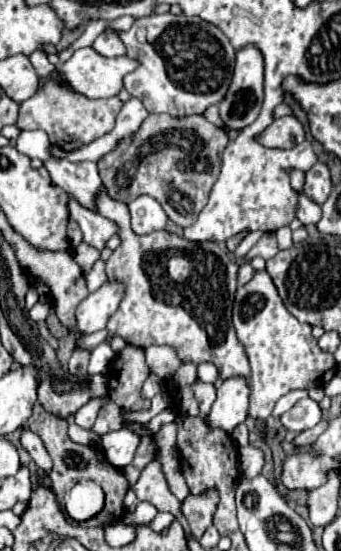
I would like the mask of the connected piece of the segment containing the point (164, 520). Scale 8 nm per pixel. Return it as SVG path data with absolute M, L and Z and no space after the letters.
M159 512L152 523L150 524L150 527L156 531L162 531L163 528L167 527L172 521L175 520L175 517L169 513L169 512Z

